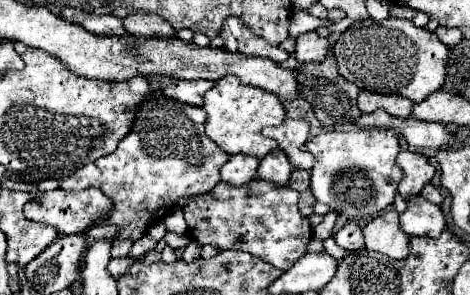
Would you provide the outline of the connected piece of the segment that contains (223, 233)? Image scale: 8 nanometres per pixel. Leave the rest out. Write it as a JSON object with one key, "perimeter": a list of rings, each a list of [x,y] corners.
{"perimeter":[[[260,178],[238,188],[228,182],[218,182],[210,194],[198,196],[184,206],[188,236],[202,246],[212,244],[218,250],[250,252],[286,272],[306,254],[312,238],[312,226],[308,218],[302,218],[298,200],[298,192],[290,190],[290,186],[274,186]]]}

